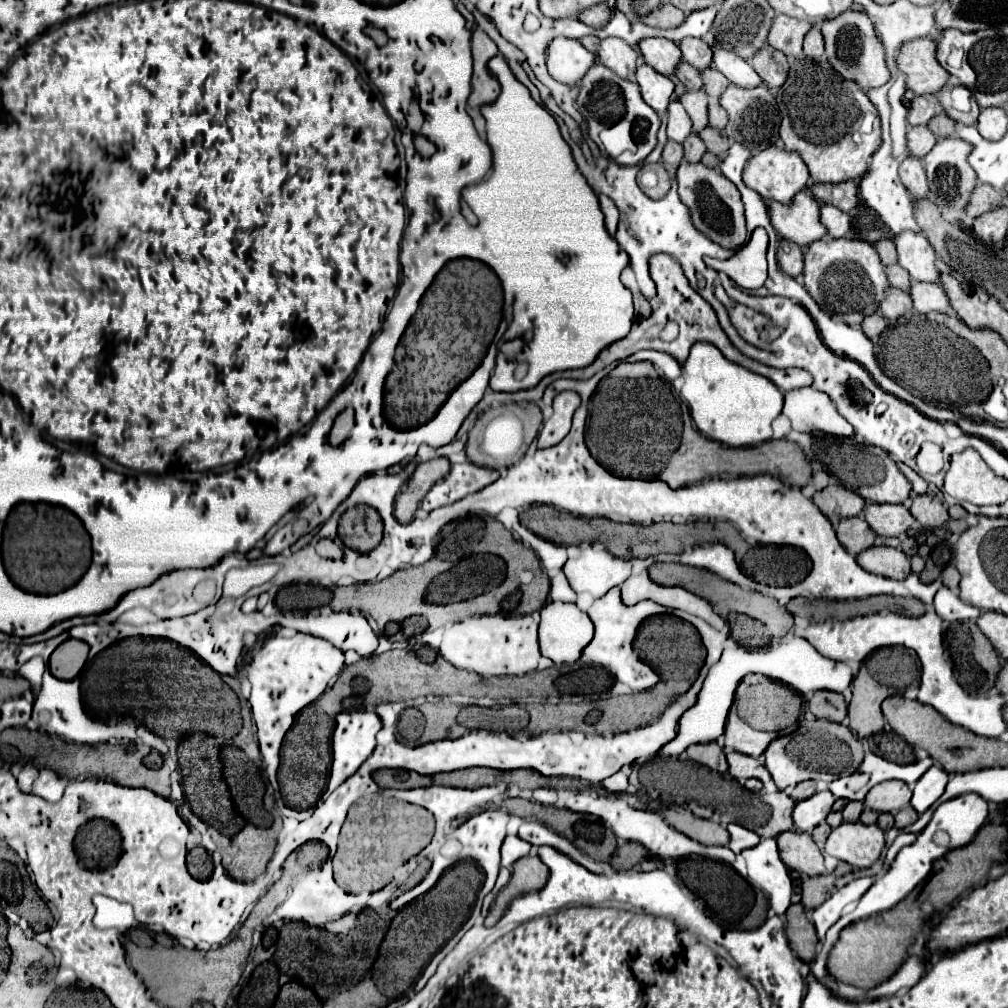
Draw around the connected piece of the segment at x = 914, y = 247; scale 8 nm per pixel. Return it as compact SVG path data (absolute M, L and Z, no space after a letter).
M899 233L895 235L895 245L899 253L899 265L909 271L913 281L927 281L939 283L939 269L937 269L937 255L923 233Z

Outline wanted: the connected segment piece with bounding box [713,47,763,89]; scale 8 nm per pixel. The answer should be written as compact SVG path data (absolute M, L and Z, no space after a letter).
M713 47L713 65L735 85L743 87L743 89L753 89L757 87L761 81L761 77L757 75L757 71L743 61L741 57L735 57L735 53L723 51L723 49L715 49Z

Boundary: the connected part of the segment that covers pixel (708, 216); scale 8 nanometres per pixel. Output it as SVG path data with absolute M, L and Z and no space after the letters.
M681 161L677 171L677 183L679 183L679 197L689 207L693 225L697 225L697 229L703 235L733 251L747 241L741 193L727 177L723 177L717 169L705 167L703 163Z

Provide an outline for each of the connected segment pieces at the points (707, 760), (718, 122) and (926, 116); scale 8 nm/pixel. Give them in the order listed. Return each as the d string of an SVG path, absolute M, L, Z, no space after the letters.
M705 743L705 745L691 745L687 749L687 757L691 761L697 761L701 765L707 765L709 769L715 769L719 773L727 771L725 751L717 743Z
M709 101L709 125L713 127L713 129L719 129L719 131L723 131L725 127L727 127L727 111L719 105L719 101Z
M915 97L909 109L909 123L911 125L927 125L937 113L937 105L927 97Z

